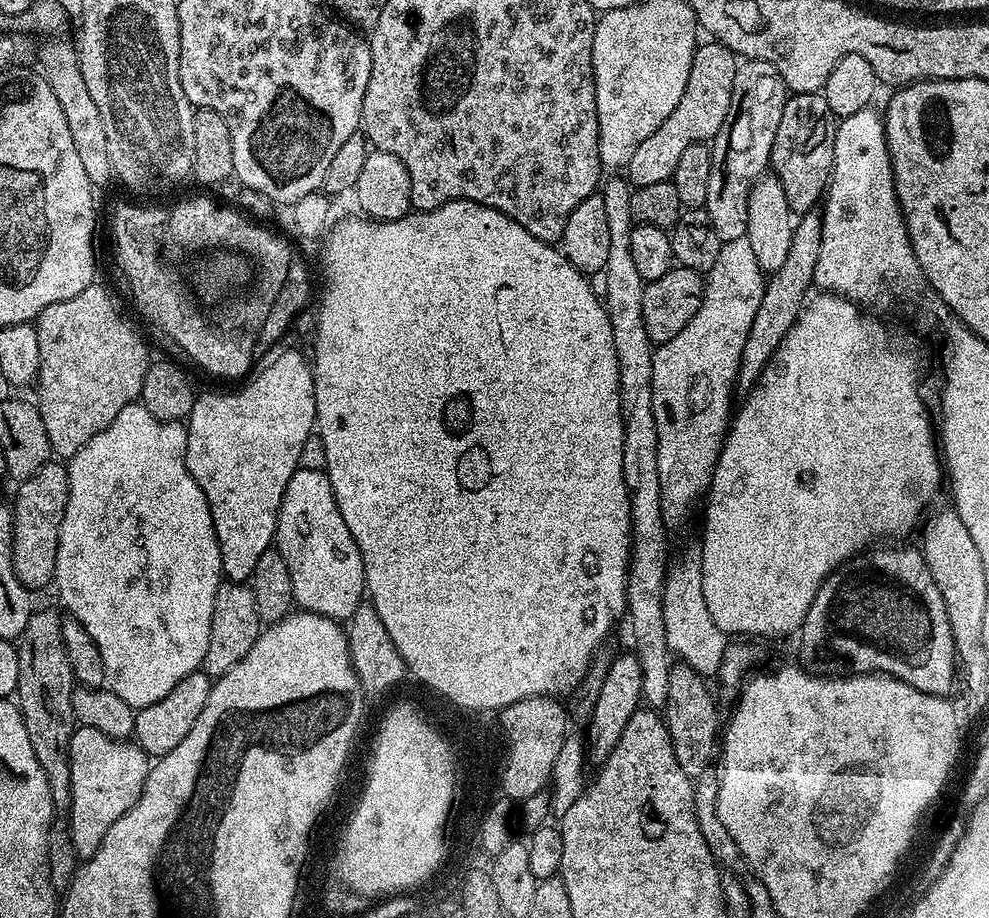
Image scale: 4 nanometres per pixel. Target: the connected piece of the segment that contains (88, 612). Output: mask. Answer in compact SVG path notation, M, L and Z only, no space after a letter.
M139 402L126 405L118 410L118 418L106 426L78 454L74 454L66 464L68 469L68 497L66 498L66 514L62 514L62 522L58 530L58 558L56 559L56 578L54 589L64 603L63 611L73 616L94 638L94 646L98 646L98 654L102 654L104 682L108 691L118 694L122 702L126 702L133 710L146 706L154 706L154 702L166 698L182 678L197 671L206 658L206 650L210 646L210 622L214 614L214 594L218 594L218 586L222 582L222 554L218 550L218 538L214 534L214 518L210 518L210 506L206 502L206 494L202 494L202 486L194 482L190 470L186 466L187 427L178 420L159 420L146 410Z

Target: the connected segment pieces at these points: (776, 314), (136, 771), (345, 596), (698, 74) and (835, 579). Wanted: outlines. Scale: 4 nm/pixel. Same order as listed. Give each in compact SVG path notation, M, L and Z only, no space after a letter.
M816 210L805 212L797 219L790 254L786 254L786 262L782 262L779 270L771 273L770 279L765 283L762 306L758 306L758 314L754 314L754 322L750 325L748 341L746 346L742 346L742 362L735 383L739 391L741 388L741 393L747 394L752 391L753 384L770 362L773 352L778 350L782 338L786 338L790 326L800 316L800 310L804 307L806 297L809 295L808 287L811 289L814 284L818 250L822 250L823 221L823 215Z
M77 727L70 738L70 782L66 786L66 792L72 795L72 824L70 823L70 835L74 842L74 850L81 861L89 860L94 853L102 846L102 838L110 826L126 810L138 802L142 790L146 786L148 769L150 767L150 757L148 753L140 749L140 745L135 742L125 742L106 738L99 730Z
M299 467L290 478L286 494L282 498L282 506L278 510L274 548L286 561L286 570L290 570L292 598L297 609L313 612L337 622L346 622L354 614L354 610L358 610L358 606L365 603L366 585L362 554L350 530L346 530L346 522L342 522L342 510L338 510L338 502L334 498L327 471Z
M715 42L701 43L692 56L690 78L682 94L682 102L674 106L674 114L634 150L626 169L626 180L629 185L641 188L654 186L654 182L671 180L678 158L682 158L686 146L703 144L715 140L719 132L725 131L728 124L728 111L732 105L732 83L736 73L738 57L725 44Z
M903 543L869 547L824 579L798 633L799 659L805 665L813 664L808 666L820 674L836 674L841 670L848 674L868 674L879 669L876 668L879 664L896 664L896 679L926 694L947 697L956 672L958 676L958 657L950 618L946 618L946 602L942 602L923 551L919 547L903 548L900 544Z

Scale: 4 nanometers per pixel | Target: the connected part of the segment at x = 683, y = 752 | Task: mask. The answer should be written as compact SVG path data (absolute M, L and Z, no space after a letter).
M673 663L669 670L669 685L667 687L666 702L662 709L664 725L668 727L668 733L674 746L674 758L678 758L678 766L682 766L682 774L689 778L695 778L709 771L713 767L714 757L718 752L718 731L722 724L722 718L716 714L716 700L708 689L709 681L685 664Z

